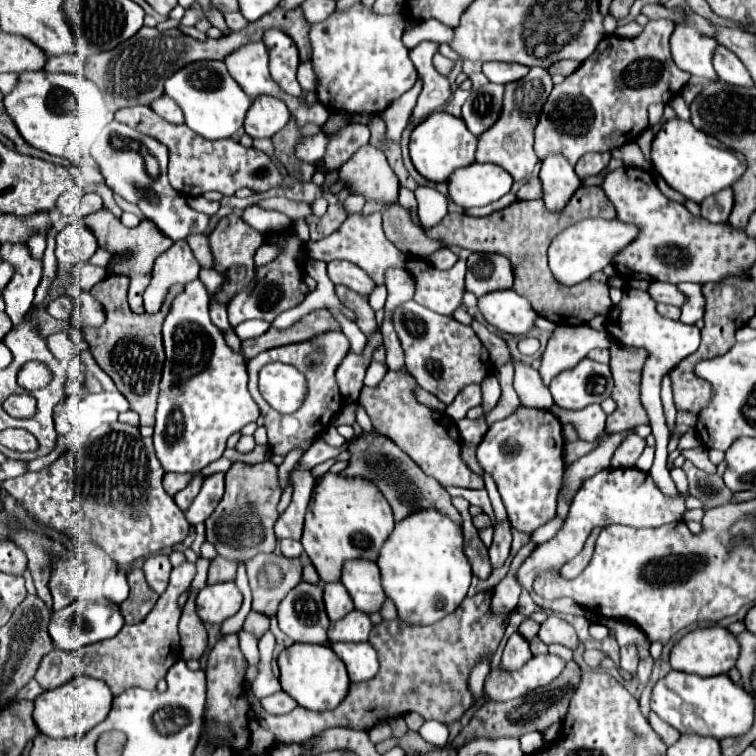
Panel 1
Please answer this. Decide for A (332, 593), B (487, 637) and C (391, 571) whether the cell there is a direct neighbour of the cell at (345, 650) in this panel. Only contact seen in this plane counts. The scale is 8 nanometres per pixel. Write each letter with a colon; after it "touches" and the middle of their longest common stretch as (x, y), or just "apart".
A: apart
B: touches (378, 662)
C: apart

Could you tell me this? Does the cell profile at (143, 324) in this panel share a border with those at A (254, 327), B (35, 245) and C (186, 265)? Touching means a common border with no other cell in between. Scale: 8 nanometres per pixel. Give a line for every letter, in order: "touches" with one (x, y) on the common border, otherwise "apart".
A: apart
B: apart
C: touches (159, 308)

